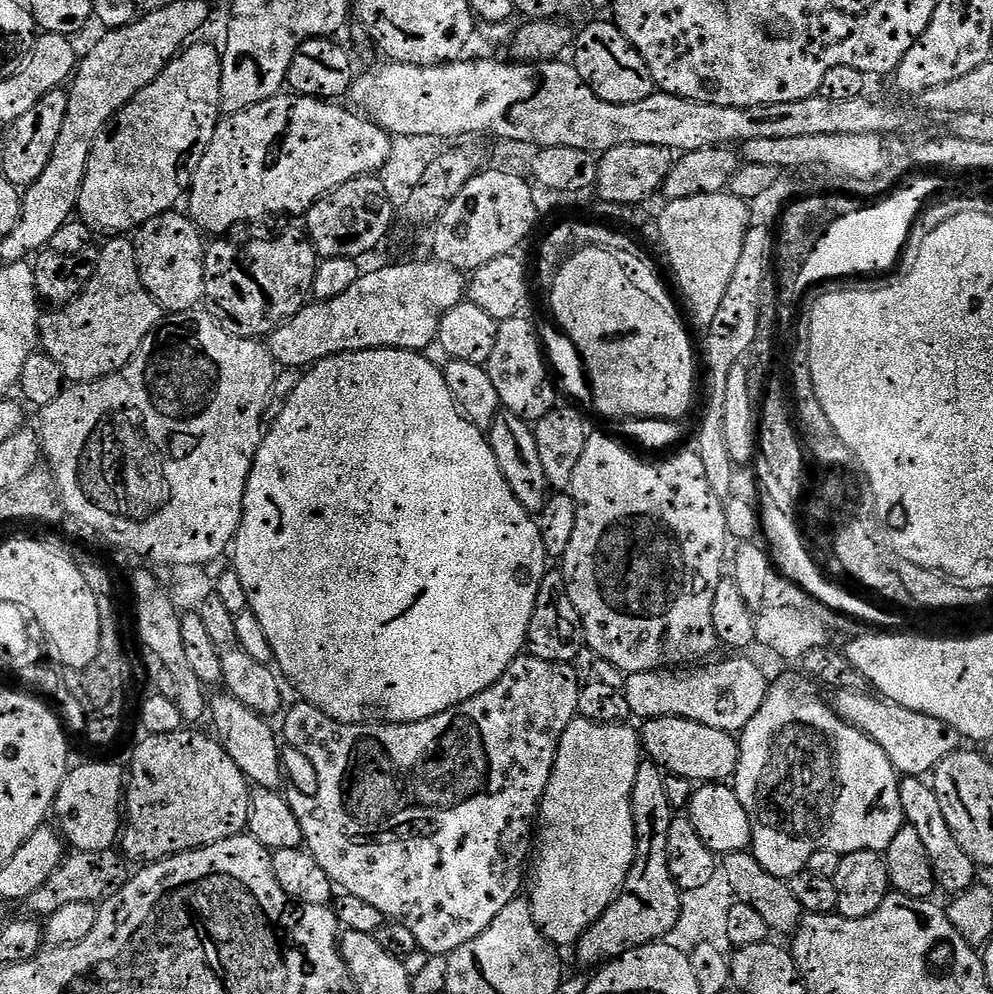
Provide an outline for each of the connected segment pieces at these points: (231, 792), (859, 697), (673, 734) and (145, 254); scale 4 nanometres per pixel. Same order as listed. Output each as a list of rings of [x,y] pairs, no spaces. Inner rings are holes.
[[[185,734],[153,735],[145,739],[146,742],[136,752],[132,760],[132,772],[130,768],[130,779],[126,784],[126,823],[122,828],[122,849],[123,855],[129,861],[144,860],[145,865],[155,864],[157,860],[166,860],[170,856],[178,856],[181,852],[192,852],[196,848],[205,848],[211,844],[217,844],[223,840],[229,840],[241,835],[249,827],[250,813],[252,811],[253,797],[248,796],[250,781],[242,774],[242,770],[230,758],[230,754],[224,748],[219,739],[211,740],[208,736],[184,736]]]
[[[864,690],[837,691],[836,700],[834,699],[836,713],[850,726],[878,742],[878,746],[886,750],[886,758],[890,758],[890,762],[901,777],[927,777],[946,757],[961,751],[962,737],[950,726],[946,726],[946,722],[938,722],[938,718],[906,710],[906,706],[891,704],[889,700],[867,694],[868,692]]]
[[[673,716],[643,721],[642,748],[647,759],[665,773],[673,772],[684,780],[695,782],[731,781],[740,761],[740,745],[733,733],[714,730],[714,726],[702,726],[693,720]]]
[[[180,210],[163,212],[134,233],[136,261],[146,290],[165,313],[188,314],[204,300],[204,254],[206,240],[195,220]],[[201,236],[201,237],[200,237]],[[192,308],[192,309],[191,309]]]

